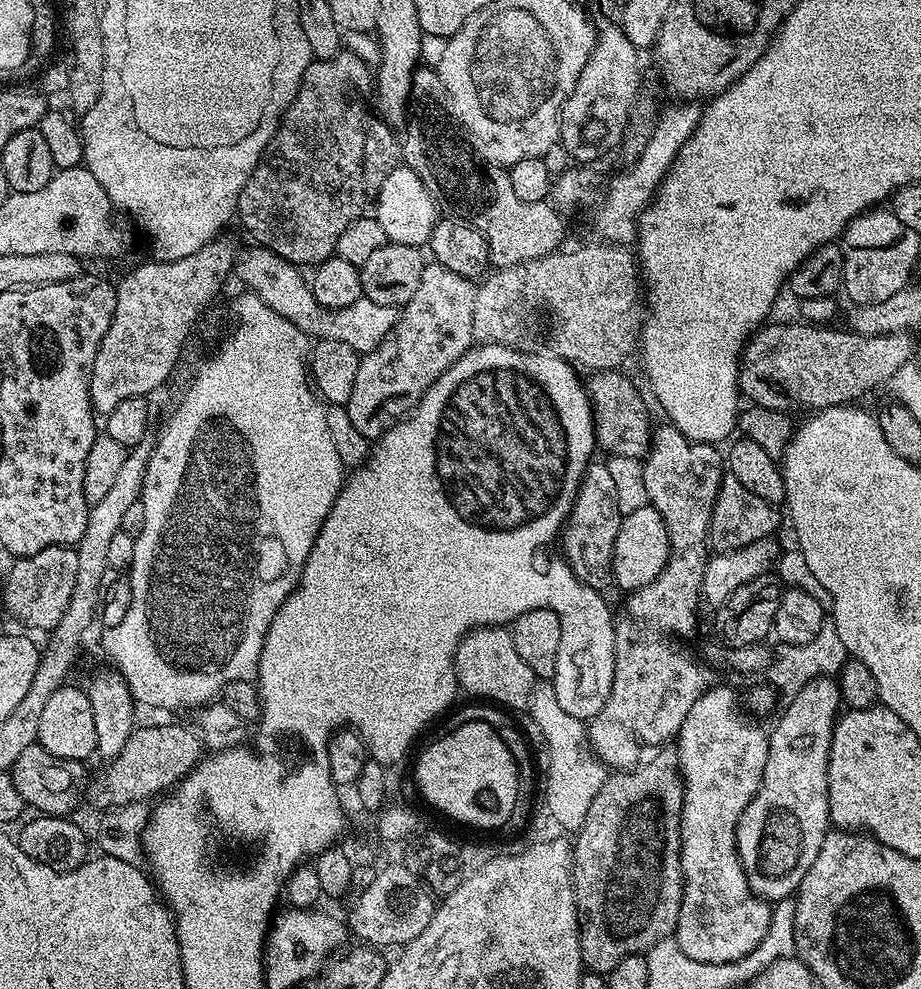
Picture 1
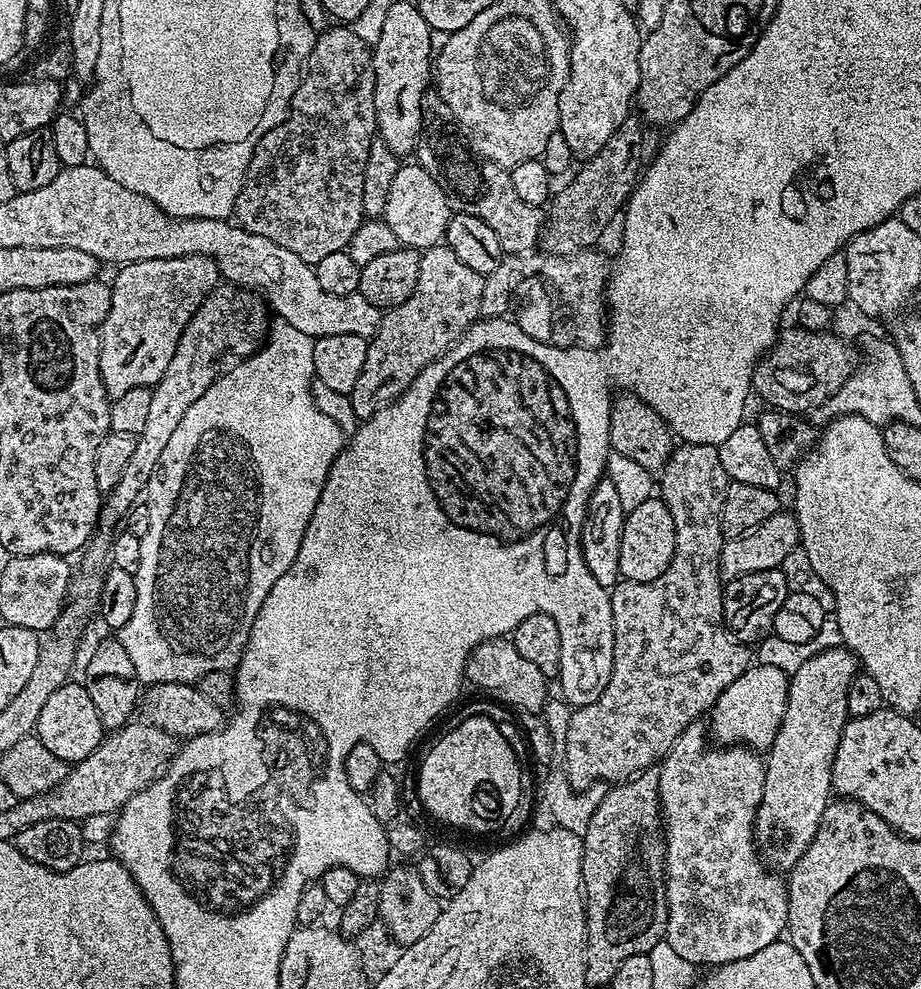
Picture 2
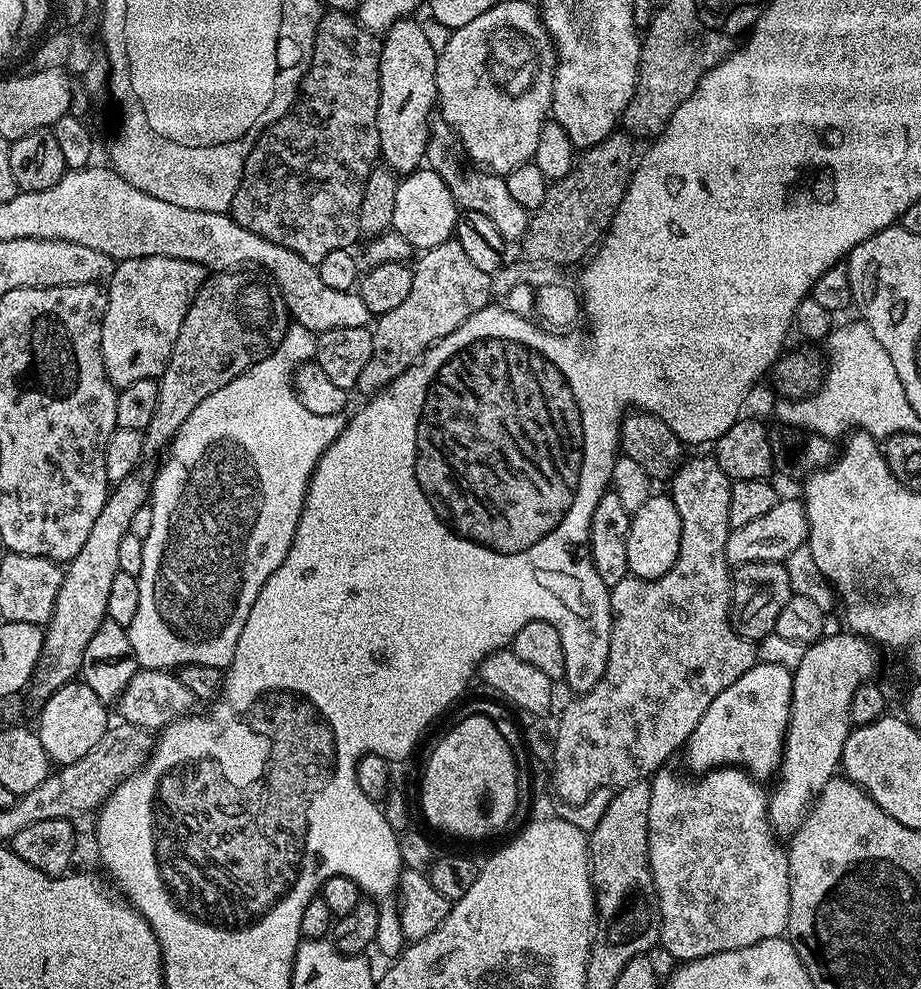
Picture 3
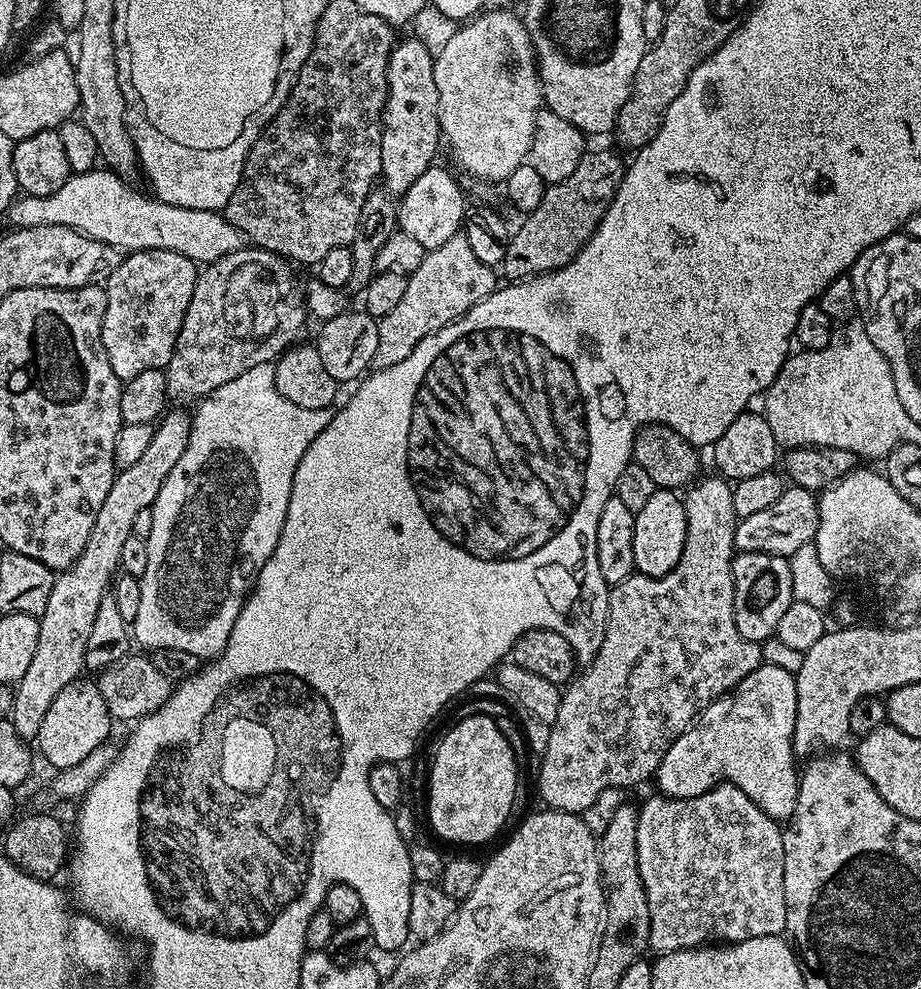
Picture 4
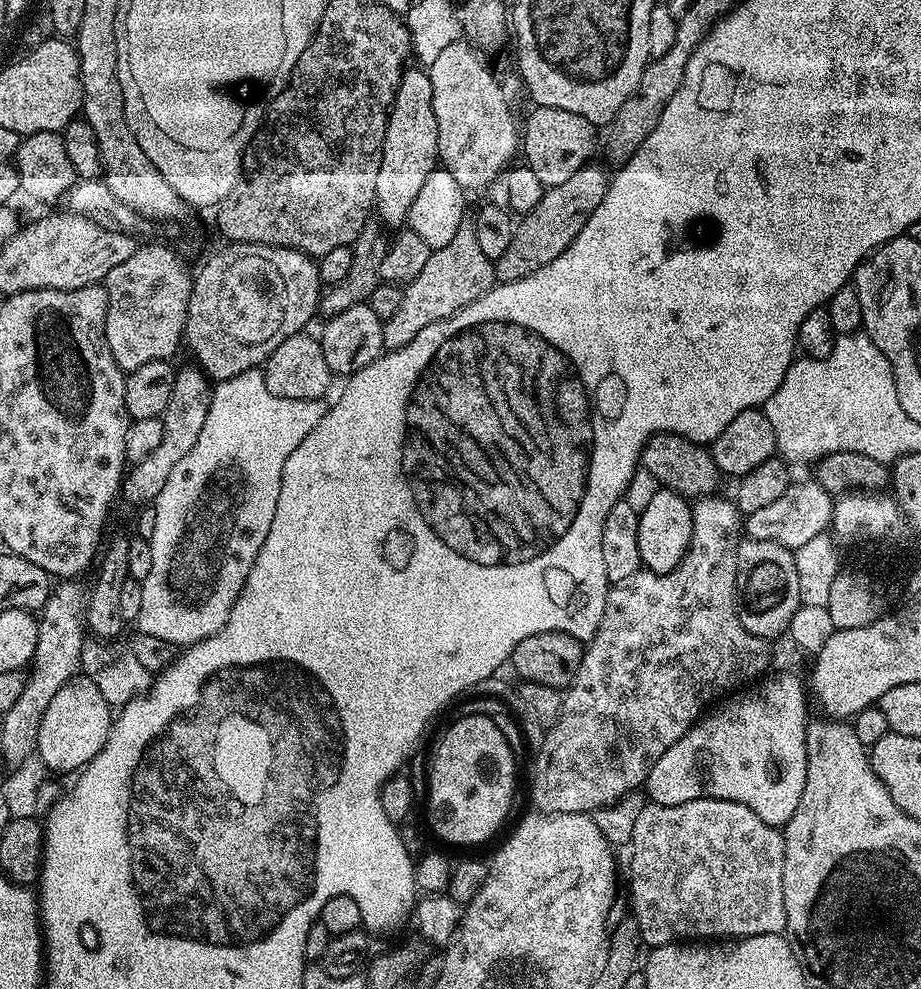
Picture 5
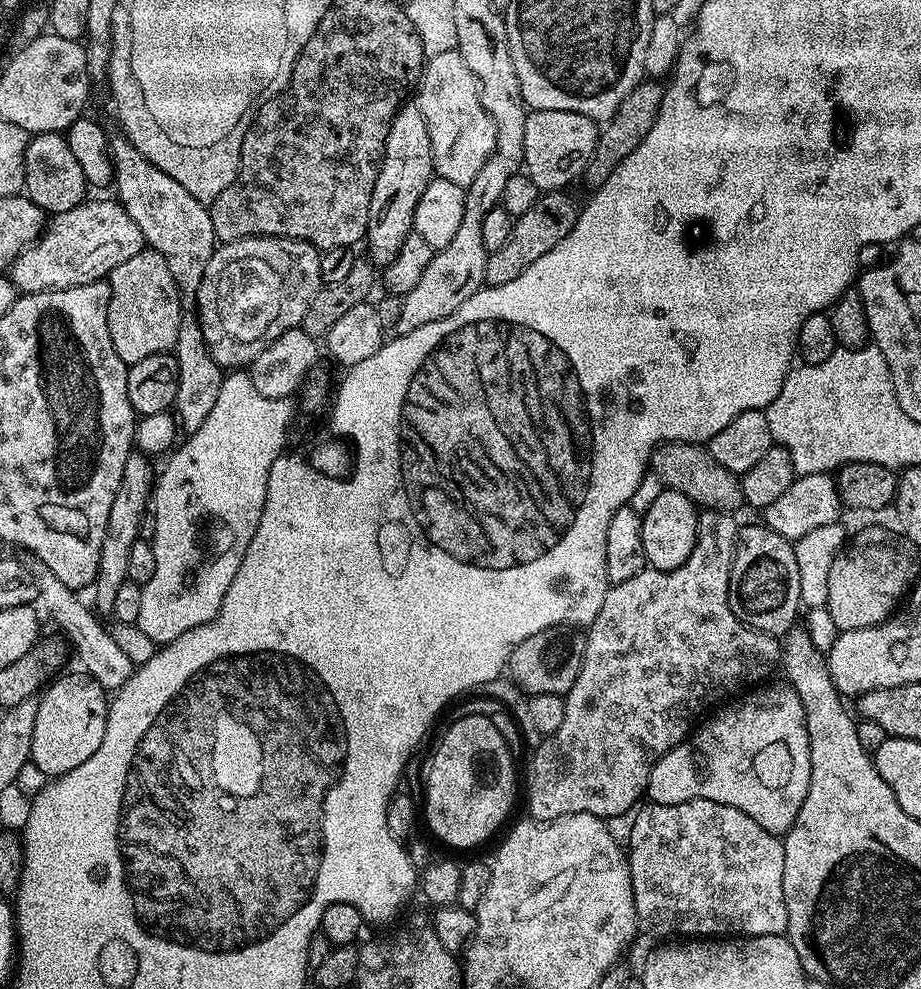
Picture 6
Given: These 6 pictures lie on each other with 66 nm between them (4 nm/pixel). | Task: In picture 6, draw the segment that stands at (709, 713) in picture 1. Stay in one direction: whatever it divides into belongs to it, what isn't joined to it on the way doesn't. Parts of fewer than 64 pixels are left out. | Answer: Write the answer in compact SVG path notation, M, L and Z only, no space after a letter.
M687 800L674 806L645 803L634 818L634 830L630 834L630 842L626 845L626 855L634 890L636 922L641 933L649 932L652 936L668 936L664 938L675 937L672 936L675 932L680 935L677 936L680 938L747 938L750 936L782 936L787 933L788 915L786 914L786 898L782 890L783 839L777 833L762 830L762 826L758 826L758 822L754 822L754 818L750 818L750 814L742 814L742 810L734 810L734 806L722 806L718 802L709 800Z

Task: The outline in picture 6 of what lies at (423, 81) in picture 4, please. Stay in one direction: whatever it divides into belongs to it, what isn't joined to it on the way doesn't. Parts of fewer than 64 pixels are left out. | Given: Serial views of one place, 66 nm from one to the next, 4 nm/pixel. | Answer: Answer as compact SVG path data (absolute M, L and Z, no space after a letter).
M401 103L394 122L390 126L384 156L380 160L380 173L374 182L372 201L368 211L366 256L376 266L394 262L394 254L402 250L402 242L406 242L406 238L414 231L412 223L414 210L418 206L418 198L422 198L428 181L434 176L430 130L426 130L426 118L422 114L419 103L408 103Z

